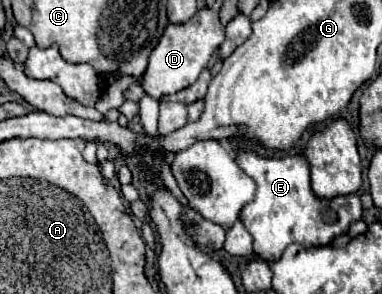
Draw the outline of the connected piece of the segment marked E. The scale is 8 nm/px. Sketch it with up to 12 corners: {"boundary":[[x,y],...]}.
{"boundary":[[239,150],[257,184],[239,220],[255,254],[325,246],[361,218],[357,194],[315,196],[305,156]]}

